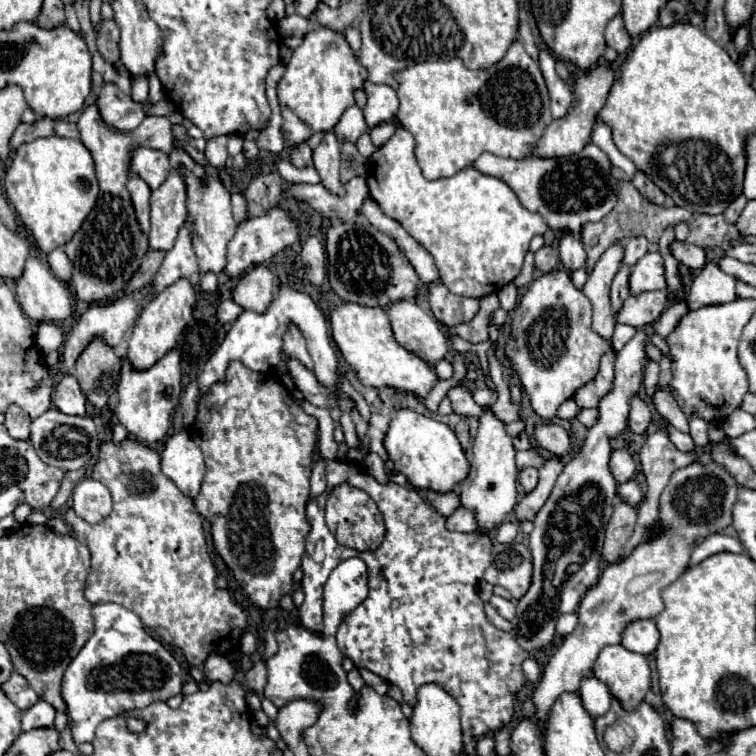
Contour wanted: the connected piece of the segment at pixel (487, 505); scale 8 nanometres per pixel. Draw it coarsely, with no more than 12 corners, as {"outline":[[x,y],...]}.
{"outline":[[480,417],[462,507],[488,535],[516,507],[516,449]]}

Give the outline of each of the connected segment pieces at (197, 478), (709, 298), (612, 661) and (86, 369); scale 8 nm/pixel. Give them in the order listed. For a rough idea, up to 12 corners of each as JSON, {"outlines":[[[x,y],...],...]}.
{"outlines":[[[186,431],[168,437],[162,473],[196,497],[204,457]],[[708,261],[694,275],[690,309],[734,301],[734,277]],[[622,645],[600,651],[594,677],[626,711],[652,687],[646,657]],[[102,337],[80,353],[72,373],[94,407],[108,405],[122,359]]]}

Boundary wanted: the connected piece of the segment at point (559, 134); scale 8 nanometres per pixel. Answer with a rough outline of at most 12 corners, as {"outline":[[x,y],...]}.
{"outline":[[600,63],[574,81],[574,115],[552,121],[538,157],[578,153],[612,87],[614,67]]}

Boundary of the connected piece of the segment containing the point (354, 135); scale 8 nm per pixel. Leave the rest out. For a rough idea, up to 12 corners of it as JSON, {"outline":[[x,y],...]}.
{"outline":[[346,109],[334,127],[340,141],[356,143],[368,131],[364,113]]}

